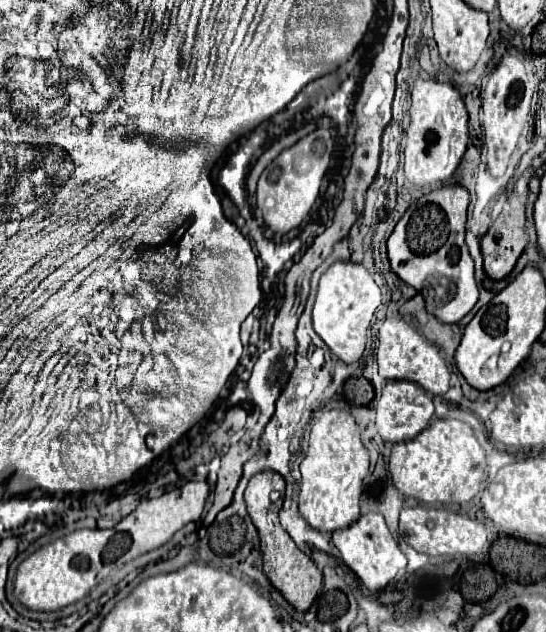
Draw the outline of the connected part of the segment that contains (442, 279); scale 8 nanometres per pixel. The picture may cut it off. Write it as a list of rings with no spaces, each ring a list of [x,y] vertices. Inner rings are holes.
[[[460,185],[430,191],[406,209],[388,239],[392,271],[420,291],[428,313],[444,323],[458,323],[478,301],[474,261],[464,241],[468,201],[470,195]]]

